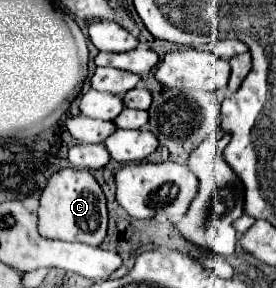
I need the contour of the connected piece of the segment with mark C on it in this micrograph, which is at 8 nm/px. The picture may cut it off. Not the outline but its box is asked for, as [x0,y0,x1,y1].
[39,168,107,246]

